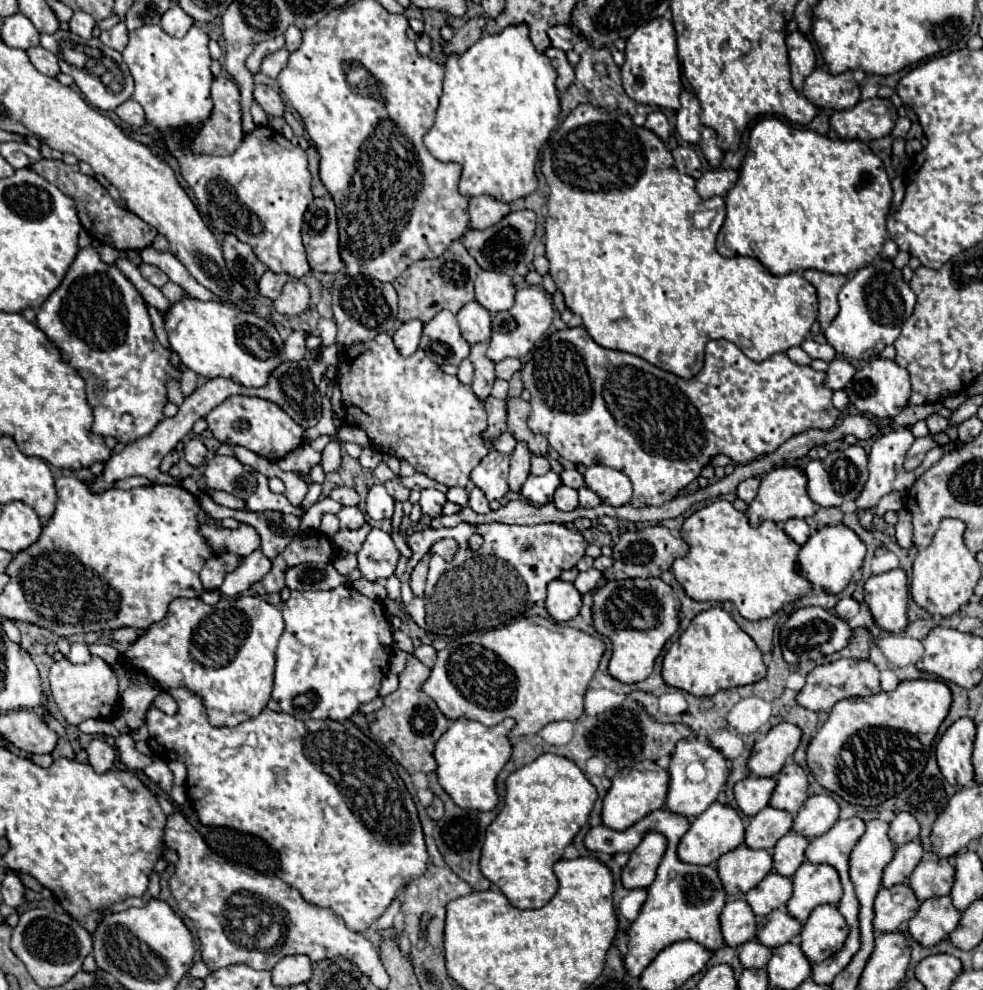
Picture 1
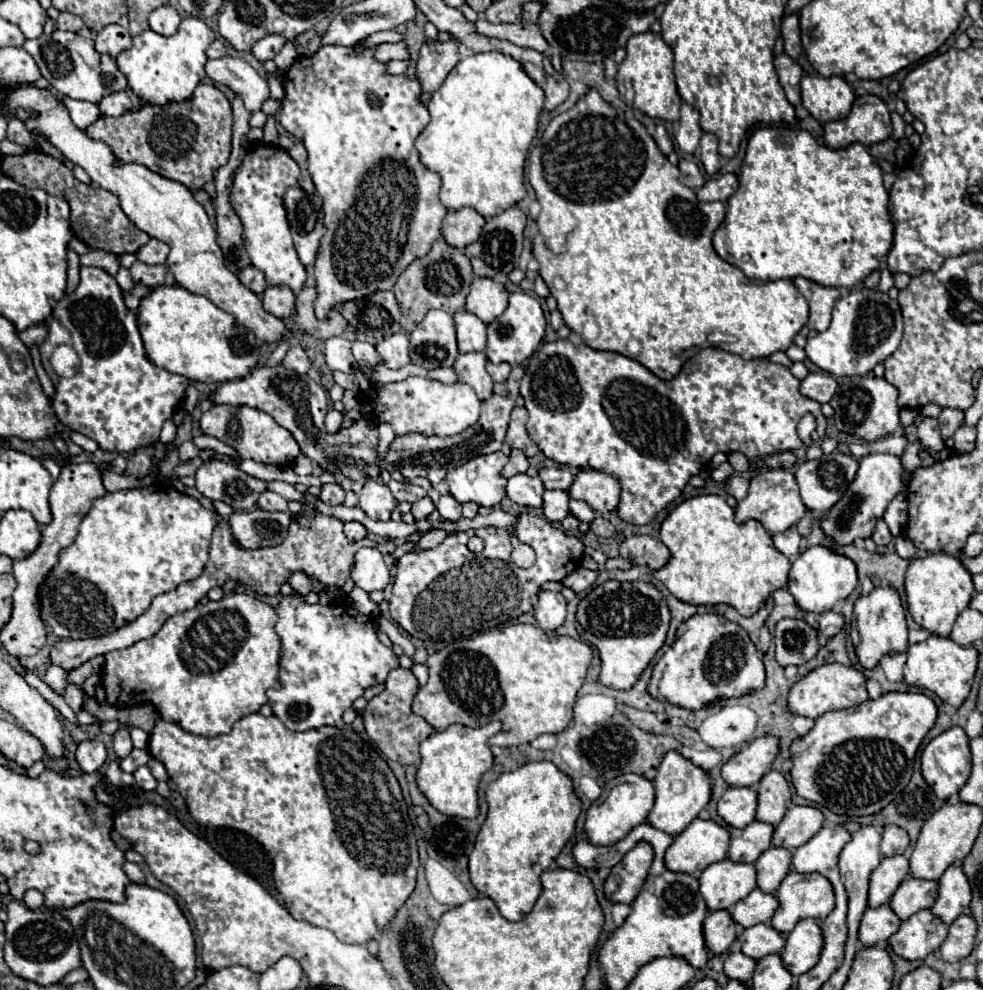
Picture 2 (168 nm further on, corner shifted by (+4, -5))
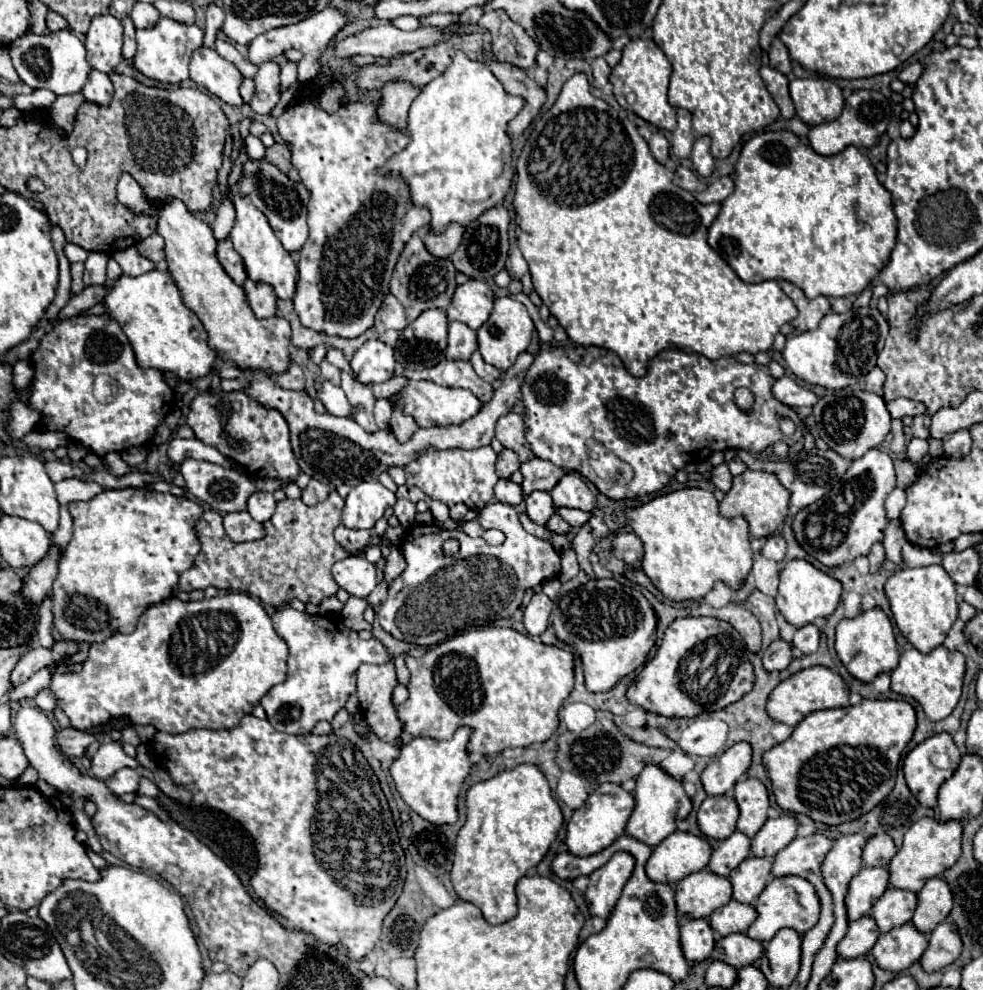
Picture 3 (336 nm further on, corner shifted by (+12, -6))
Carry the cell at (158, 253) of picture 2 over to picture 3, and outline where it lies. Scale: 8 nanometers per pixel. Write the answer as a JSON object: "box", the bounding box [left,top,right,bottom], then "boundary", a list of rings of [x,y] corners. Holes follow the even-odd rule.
{"box":[137,234,165,264],"boundary":[[[151,234],[149,238],[141,240],[141,242],[137,244],[137,250],[139,250],[141,256],[153,260],[155,264],[165,258],[165,254],[163,254],[163,238],[161,238],[159,234]]]}

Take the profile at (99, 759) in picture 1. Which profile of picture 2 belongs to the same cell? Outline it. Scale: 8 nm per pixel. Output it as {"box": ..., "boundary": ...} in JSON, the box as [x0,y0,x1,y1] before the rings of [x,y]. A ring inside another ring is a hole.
{"box":[77,739,107,773],"boundary":[[[85,739],[77,745],[77,763],[79,767],[85,771],[85,773],[93,773],[97,771],[105,759],[107,759],[107,753],[105,753],[105,745],[101,741],[91,741],[91,739]]]}

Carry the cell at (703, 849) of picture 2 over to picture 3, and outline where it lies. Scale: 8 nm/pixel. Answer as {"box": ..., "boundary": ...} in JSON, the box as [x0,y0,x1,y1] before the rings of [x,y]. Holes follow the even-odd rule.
{"box":[647,830,713,884],"boundary":[[[677,830],[655,846],[647,862],[647,876],[653,882],[677,884],[685,876],[703,870],[709,864],[711,852],[713,848],[703,836]]]}

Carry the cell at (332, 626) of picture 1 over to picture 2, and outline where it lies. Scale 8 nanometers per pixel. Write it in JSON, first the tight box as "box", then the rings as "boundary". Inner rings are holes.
{"box":[267,595,399,731],"boundary":[[[287,595],[287,597],[283,597],[283,601],[279,603],[279,607],[277,607],[279,621],[277,621],[275,631],[277,631],[277,635],[281,637],[281,673],[279,673],[281,689],[269,689],[269,691],[267,691],[267,697],[269,697],[269,705],[271,705],[273,713],[283,721],[283,725],[285,725],[287,729],[293,729],[293,731],[309,731],[309,729],[317,729],[317,727],[323,727],[323,725],[341,725],[341,715],[343,715],[343,711],[347,711],[347,709],[353,705],[353,701],[363,695],[365,689],[383,683],[385,677],[389,675],[389,671],[393,671],[395,667],[399,667],[399,659],[397,659],[397,655],[393,653],[393,649],[385,647],[385,645],[377,639],[377,629],[375,629],[373,621],[371,621],[369,617],[361,615],[361,613],[353,613],[353,615],[351,615],[351,613],[353,613],[353,611],[349,609],[347,613],[339,615],[339,611],[335,611],[333,605],[319,605],[319,603],[309,605],[309,603],[305,603],[299,595]]]}

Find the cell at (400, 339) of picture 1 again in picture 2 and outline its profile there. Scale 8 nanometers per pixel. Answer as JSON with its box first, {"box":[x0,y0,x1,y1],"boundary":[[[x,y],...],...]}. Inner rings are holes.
{"box":[375,331,409,369],"boundary":[[[403,331],[383,339],[381,343],[375,345],[375,349],[377,355],[381,357],[381,363],[389,369],[401,369],[403,365],[409,363],[409,339]]]}

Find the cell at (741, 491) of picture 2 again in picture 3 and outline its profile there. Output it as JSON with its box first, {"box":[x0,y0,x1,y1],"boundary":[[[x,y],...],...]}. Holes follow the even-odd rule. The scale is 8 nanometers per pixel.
{"box":[711,464,733,492],"boundary":[[[719,464],[713,468],[713,474],[711,474],[711,480],[713,484],[721,490],[721,492],[729,492],[731,490],[731,484],[733,484],[733,476],[727,468],[727,464]]]}

